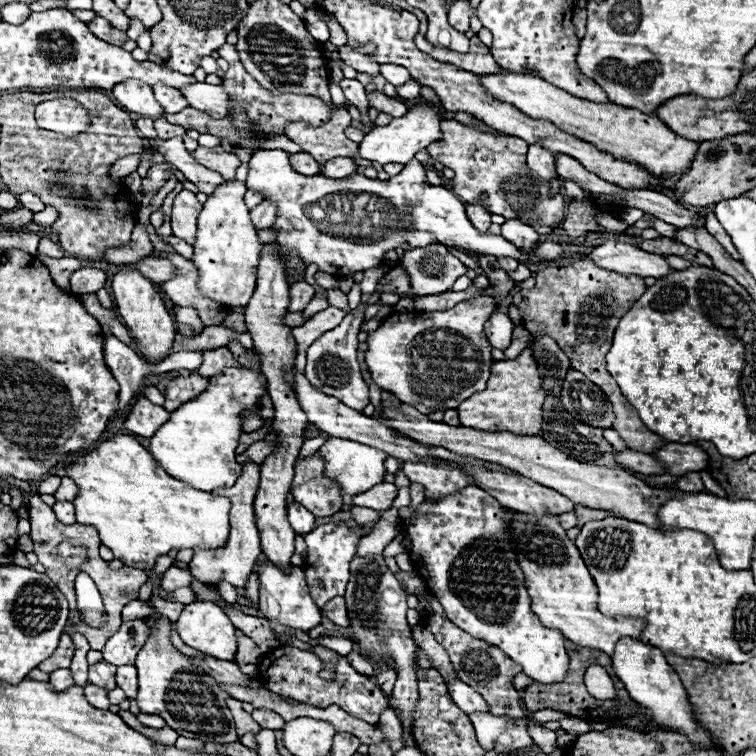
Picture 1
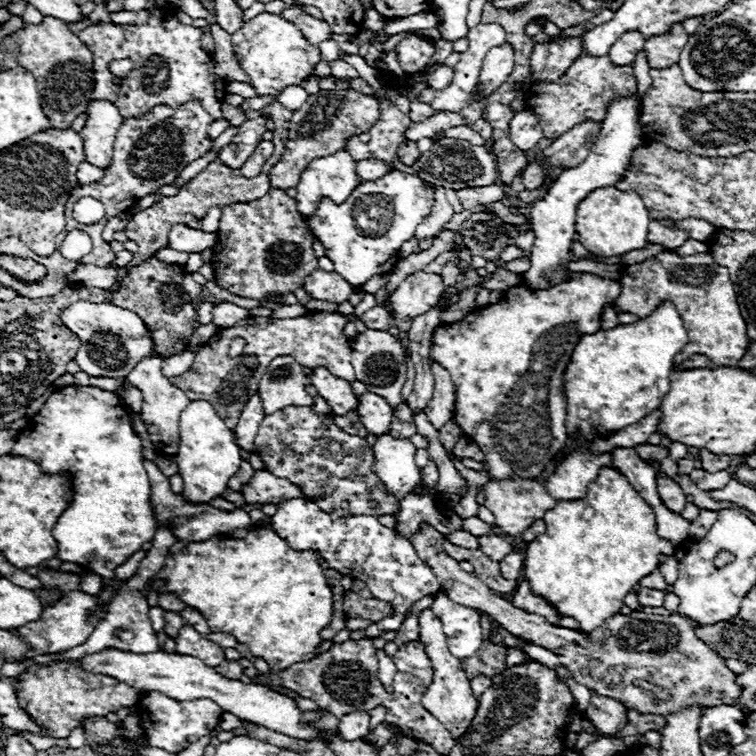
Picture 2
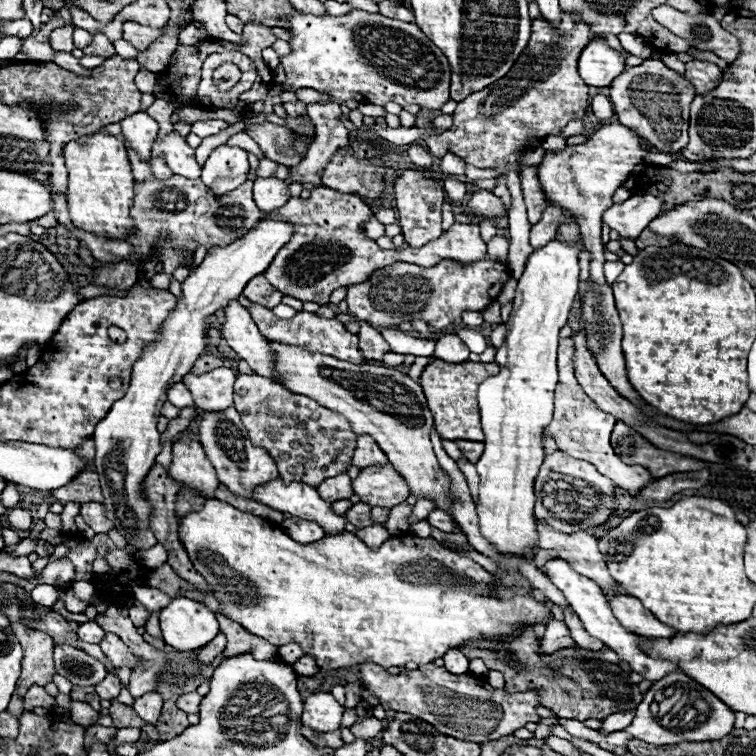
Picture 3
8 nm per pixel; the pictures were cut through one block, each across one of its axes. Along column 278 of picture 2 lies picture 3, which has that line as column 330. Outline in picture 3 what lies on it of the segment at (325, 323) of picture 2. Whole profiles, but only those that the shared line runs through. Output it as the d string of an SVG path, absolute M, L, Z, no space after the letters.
M250 304L248 306L248 312L252 314L258 330L262 332L262 336L266 336L268 340L276 340L276 342L282 342L282 344L294 344L294 346L302 346L310 352L320 352L320 354L328 354L328 356L334 356L338 360L346 360L346 362L352 362L352 364L364 364L364 356L362 352L358 352L358 336L356 334L350 334L344 324L336 318L328 320L328 318L320 318L312 312L306 312L306 310L300 310L296 312L294 318L278 318L272 314L270 308L264 308L260 304Z

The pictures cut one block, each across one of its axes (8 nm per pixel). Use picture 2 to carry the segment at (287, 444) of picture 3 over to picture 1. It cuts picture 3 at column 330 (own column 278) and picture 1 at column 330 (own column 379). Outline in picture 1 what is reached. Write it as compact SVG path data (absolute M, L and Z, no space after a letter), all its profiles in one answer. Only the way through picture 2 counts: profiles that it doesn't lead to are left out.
M318 454L296 460L290 492L294 502L300 502L318 518L342 510L342 488L336 480L324 476L324 460Z

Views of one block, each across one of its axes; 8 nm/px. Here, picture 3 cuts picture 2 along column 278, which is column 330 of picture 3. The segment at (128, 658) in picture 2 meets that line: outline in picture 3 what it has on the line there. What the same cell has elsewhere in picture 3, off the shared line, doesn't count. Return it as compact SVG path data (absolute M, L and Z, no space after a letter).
M314 692L304 702L302 724L316 732L334 732L340 728L344 706L340 706L330 692Z

